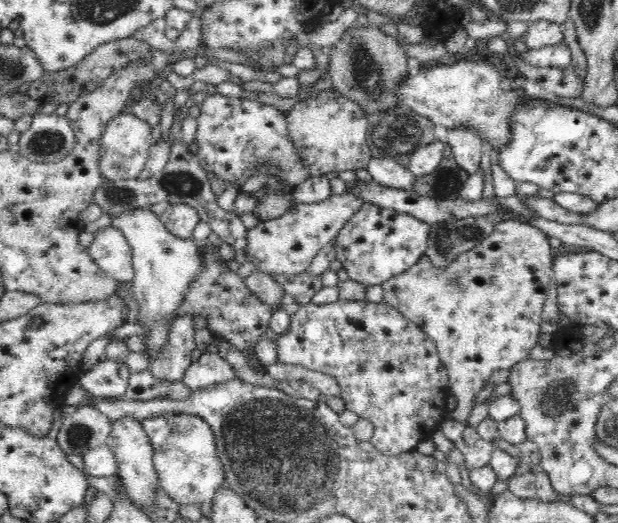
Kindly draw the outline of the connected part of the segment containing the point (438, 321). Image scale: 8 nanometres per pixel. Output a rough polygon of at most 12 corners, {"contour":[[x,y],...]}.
{"contour":[[520,219],[382,302],[435,343],[467,422],[540,344],[552,246]]}

